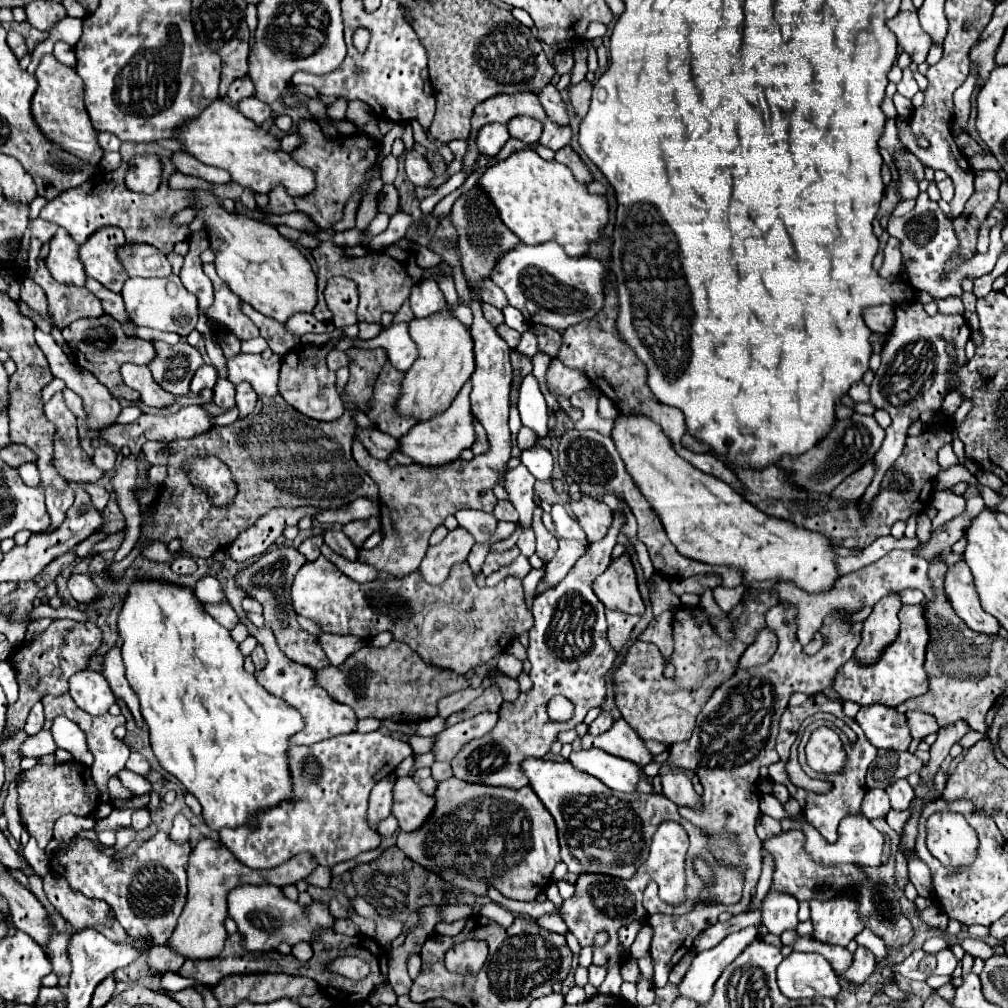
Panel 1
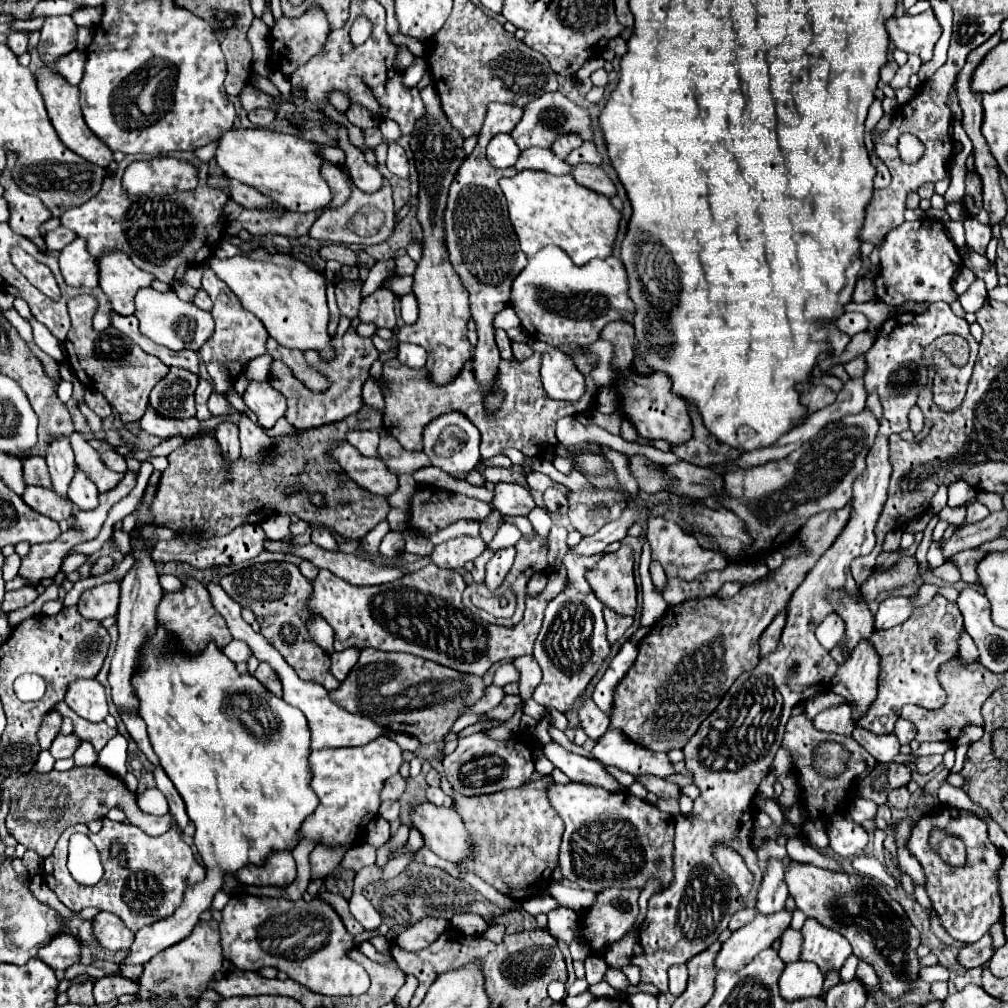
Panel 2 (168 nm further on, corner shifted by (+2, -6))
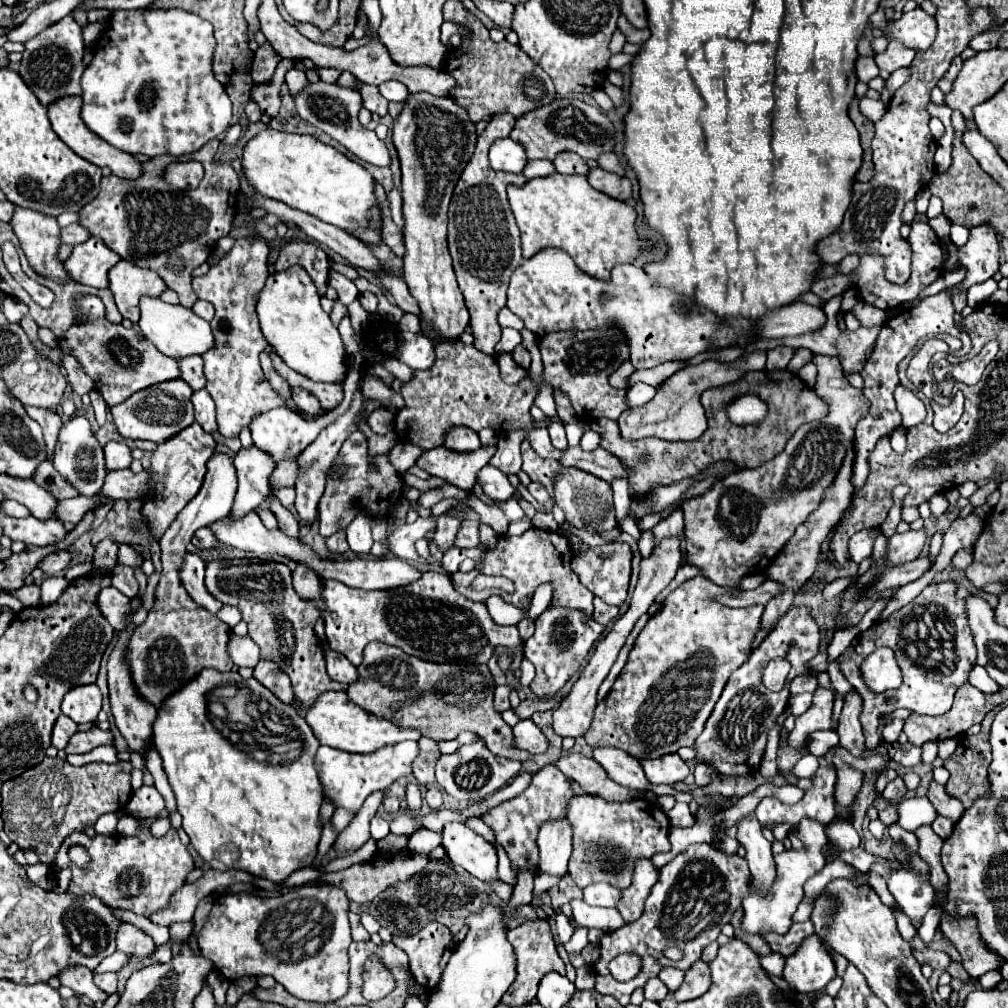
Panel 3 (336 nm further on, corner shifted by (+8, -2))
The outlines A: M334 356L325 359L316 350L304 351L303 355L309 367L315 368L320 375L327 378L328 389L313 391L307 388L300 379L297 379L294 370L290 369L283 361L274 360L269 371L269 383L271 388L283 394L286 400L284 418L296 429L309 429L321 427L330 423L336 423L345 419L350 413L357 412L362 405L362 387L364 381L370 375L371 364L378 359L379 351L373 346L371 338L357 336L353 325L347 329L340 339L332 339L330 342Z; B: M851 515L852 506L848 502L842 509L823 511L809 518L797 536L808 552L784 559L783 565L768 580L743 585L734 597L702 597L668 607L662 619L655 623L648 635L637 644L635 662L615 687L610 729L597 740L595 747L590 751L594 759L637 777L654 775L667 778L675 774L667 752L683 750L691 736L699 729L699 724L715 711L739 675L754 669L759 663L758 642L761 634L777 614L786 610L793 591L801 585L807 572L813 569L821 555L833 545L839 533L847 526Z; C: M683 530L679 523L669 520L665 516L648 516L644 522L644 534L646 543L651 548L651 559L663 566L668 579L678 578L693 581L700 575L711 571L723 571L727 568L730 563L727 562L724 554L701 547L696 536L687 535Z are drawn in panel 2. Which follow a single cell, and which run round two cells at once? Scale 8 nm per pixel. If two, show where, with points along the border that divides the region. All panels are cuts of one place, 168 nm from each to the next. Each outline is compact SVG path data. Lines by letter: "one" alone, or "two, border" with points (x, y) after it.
A: one
B: two, border (610, 728), (618, 727), (628, 738), (641, 746), (655, 751), (666, 752)
C: one

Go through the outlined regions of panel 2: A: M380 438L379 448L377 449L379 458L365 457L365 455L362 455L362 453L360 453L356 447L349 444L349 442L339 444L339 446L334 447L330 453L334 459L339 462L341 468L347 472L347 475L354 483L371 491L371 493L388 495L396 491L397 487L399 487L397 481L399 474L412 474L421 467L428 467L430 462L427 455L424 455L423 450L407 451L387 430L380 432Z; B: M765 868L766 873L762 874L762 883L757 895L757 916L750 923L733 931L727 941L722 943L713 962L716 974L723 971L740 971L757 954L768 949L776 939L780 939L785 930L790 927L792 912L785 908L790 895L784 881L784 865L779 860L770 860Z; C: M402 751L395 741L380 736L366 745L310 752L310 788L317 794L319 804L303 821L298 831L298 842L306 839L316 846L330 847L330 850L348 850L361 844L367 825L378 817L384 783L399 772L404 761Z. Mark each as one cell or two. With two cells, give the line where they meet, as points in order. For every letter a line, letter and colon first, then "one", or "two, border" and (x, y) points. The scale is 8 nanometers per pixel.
A: two, border (380, 458), (387, 467), (396, 476)
B: two, border (785, 908), (773, 914), (760, 914), (757, 912)
C: one

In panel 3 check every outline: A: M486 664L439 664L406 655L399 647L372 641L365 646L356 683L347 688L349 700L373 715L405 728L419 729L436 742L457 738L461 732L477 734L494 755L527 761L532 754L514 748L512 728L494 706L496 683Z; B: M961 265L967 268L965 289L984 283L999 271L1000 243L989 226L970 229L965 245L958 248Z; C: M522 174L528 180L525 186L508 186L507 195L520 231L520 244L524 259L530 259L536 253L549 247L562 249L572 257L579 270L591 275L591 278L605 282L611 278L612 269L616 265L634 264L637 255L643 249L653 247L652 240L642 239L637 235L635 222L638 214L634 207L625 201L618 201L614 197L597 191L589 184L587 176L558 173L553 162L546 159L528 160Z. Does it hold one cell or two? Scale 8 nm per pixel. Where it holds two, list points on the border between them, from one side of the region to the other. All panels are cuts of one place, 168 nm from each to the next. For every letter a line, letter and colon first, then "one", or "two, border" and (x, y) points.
A: one
B: one
C: two, border (556, 172), (542, 176), (528, 180)

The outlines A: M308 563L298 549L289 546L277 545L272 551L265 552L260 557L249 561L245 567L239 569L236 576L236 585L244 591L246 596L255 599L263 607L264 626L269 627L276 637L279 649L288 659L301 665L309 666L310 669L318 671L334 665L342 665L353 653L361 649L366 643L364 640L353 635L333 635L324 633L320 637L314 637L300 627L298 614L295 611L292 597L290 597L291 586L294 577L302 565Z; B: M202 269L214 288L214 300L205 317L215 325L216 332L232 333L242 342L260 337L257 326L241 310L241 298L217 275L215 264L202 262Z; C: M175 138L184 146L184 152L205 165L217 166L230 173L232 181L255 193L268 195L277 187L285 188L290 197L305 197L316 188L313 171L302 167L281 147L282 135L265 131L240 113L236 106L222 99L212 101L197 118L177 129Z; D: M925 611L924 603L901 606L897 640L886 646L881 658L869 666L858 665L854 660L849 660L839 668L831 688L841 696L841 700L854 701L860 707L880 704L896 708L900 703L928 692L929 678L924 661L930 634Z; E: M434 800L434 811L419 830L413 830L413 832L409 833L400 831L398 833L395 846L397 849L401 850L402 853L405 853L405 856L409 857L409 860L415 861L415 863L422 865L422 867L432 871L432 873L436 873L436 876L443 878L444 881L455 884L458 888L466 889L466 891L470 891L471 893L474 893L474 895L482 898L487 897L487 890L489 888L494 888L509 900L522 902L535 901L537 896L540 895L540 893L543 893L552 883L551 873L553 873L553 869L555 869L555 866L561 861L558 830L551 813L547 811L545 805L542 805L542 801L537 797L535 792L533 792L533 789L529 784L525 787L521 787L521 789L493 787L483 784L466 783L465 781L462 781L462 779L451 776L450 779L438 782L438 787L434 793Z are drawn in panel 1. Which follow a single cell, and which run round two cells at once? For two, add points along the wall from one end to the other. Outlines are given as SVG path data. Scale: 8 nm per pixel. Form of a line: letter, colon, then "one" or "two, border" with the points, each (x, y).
A: two, border (318, 637), (318, 642), (331, 664)
B: one
C: one
D: one
E: one

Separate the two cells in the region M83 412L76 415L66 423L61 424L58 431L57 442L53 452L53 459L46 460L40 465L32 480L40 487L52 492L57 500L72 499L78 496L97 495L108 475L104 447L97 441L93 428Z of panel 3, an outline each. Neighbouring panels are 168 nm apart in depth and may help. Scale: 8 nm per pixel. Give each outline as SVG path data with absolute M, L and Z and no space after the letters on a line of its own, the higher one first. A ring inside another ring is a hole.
M77 412L69 421L61 424L53 452L52 463L55 470L77 488L80 496L97 495L102 490L105 477L108 475L104 447L97 441L91 425L85 413Z
M52 460L43 462L32 480L40 484L40 487L52 492L52 495L56 496L57 500L72 499L80 496L77 488L73 487L73 484L69 483L68 479L65 479L55 470Z

